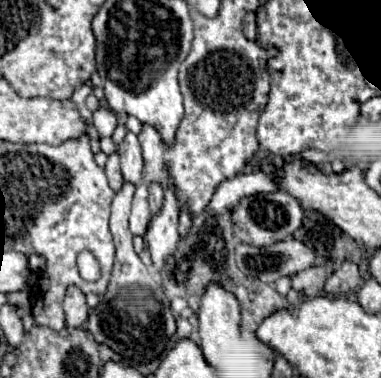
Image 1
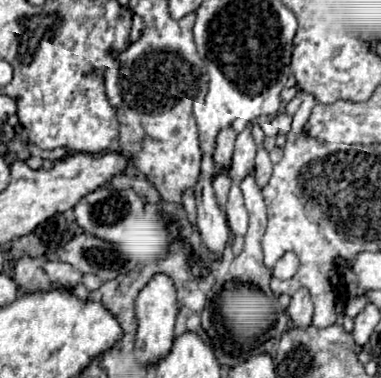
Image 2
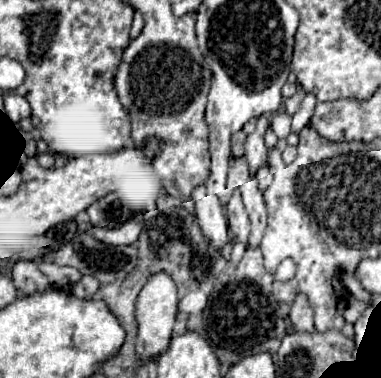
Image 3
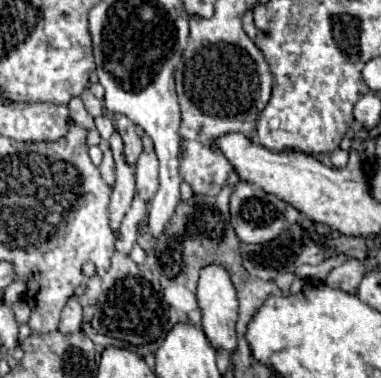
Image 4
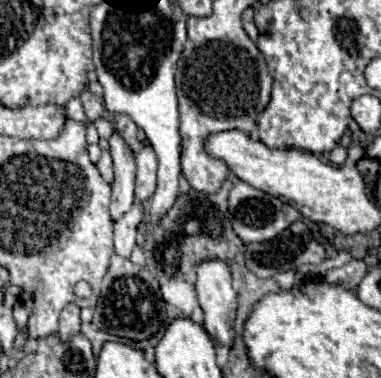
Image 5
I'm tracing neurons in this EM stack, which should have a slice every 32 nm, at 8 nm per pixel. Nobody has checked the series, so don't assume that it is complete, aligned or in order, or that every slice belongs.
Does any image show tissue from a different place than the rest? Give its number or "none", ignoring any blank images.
none

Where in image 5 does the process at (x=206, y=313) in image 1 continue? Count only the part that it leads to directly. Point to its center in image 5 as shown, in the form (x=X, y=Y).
(x=218, y=299)

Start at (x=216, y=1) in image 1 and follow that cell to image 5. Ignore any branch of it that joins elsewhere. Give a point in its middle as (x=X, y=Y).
(x=194, y=0)

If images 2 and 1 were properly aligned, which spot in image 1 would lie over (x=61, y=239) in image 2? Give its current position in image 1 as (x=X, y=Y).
(x=314, y=241)

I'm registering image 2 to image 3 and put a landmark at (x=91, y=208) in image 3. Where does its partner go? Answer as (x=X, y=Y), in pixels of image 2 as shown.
(x=80, y=207)

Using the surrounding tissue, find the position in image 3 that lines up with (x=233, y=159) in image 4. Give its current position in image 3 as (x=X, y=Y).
(x=153, y=158)

